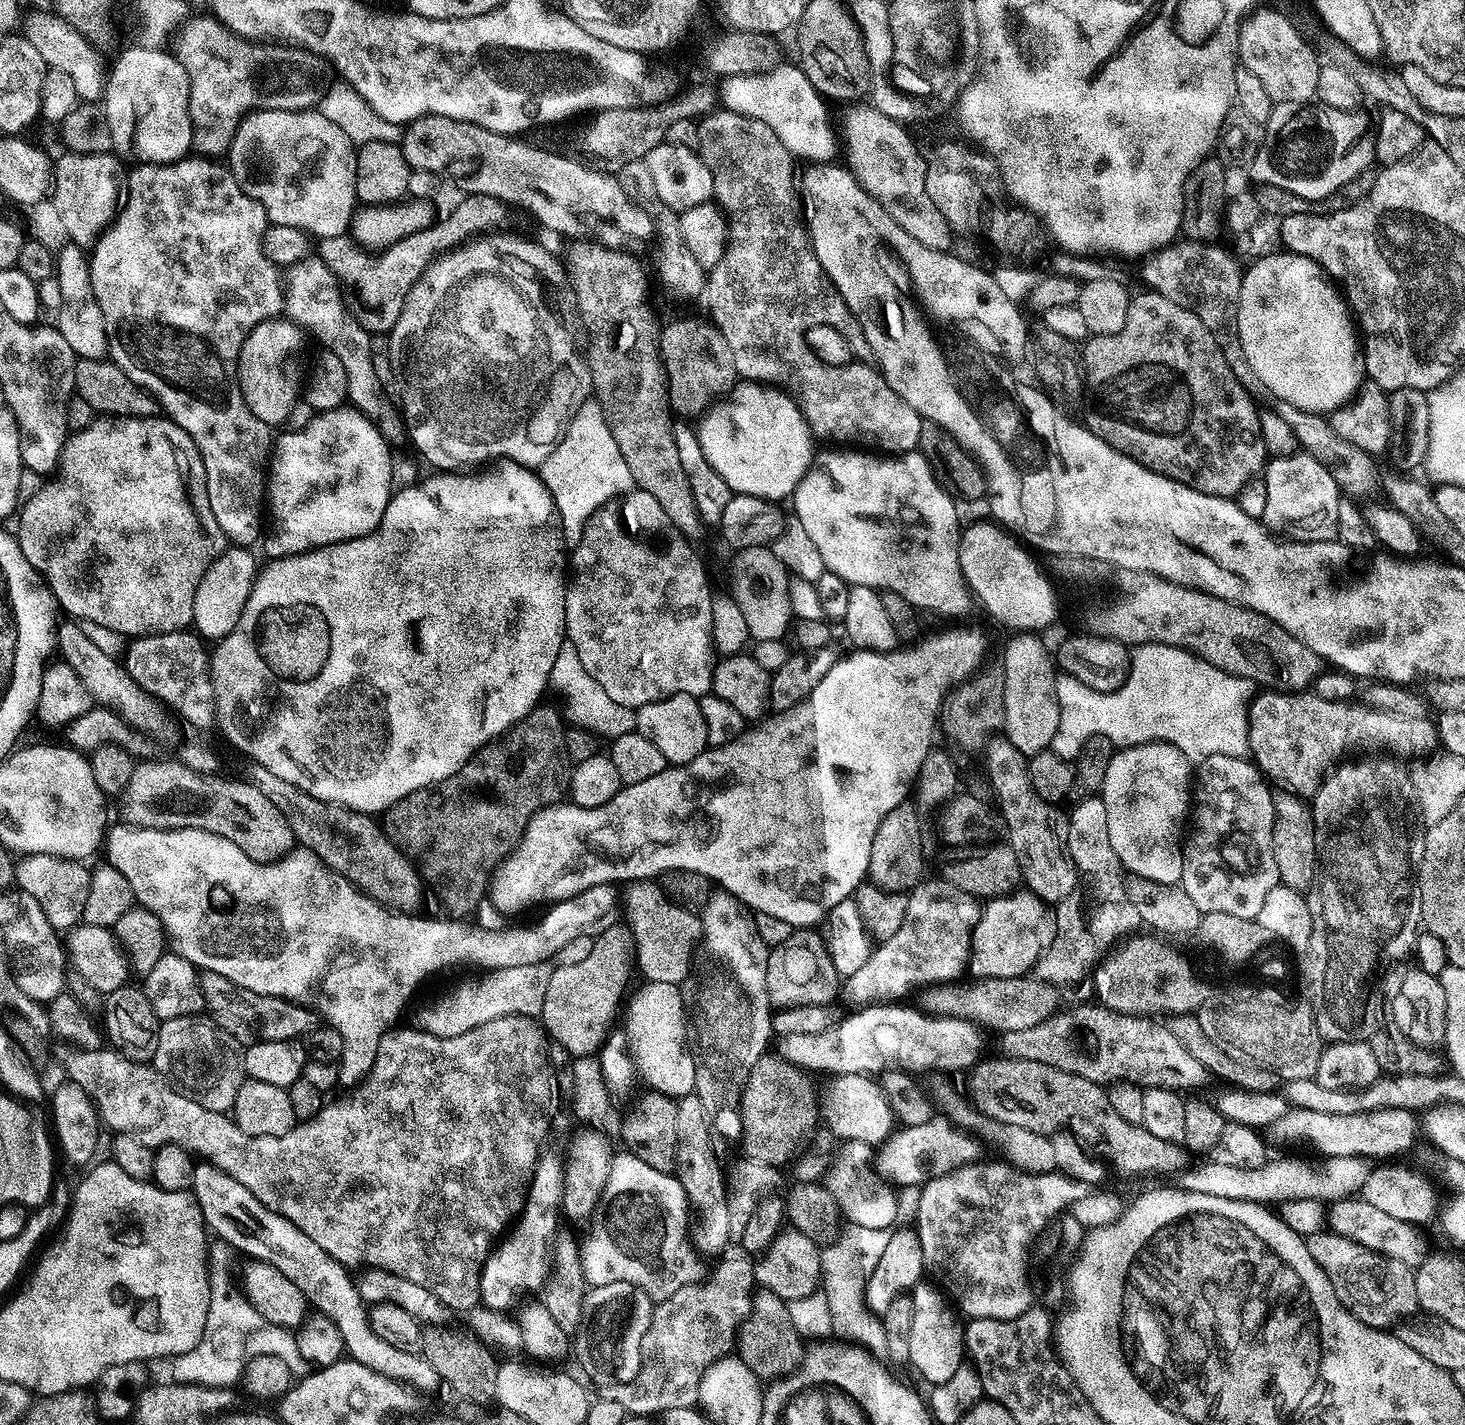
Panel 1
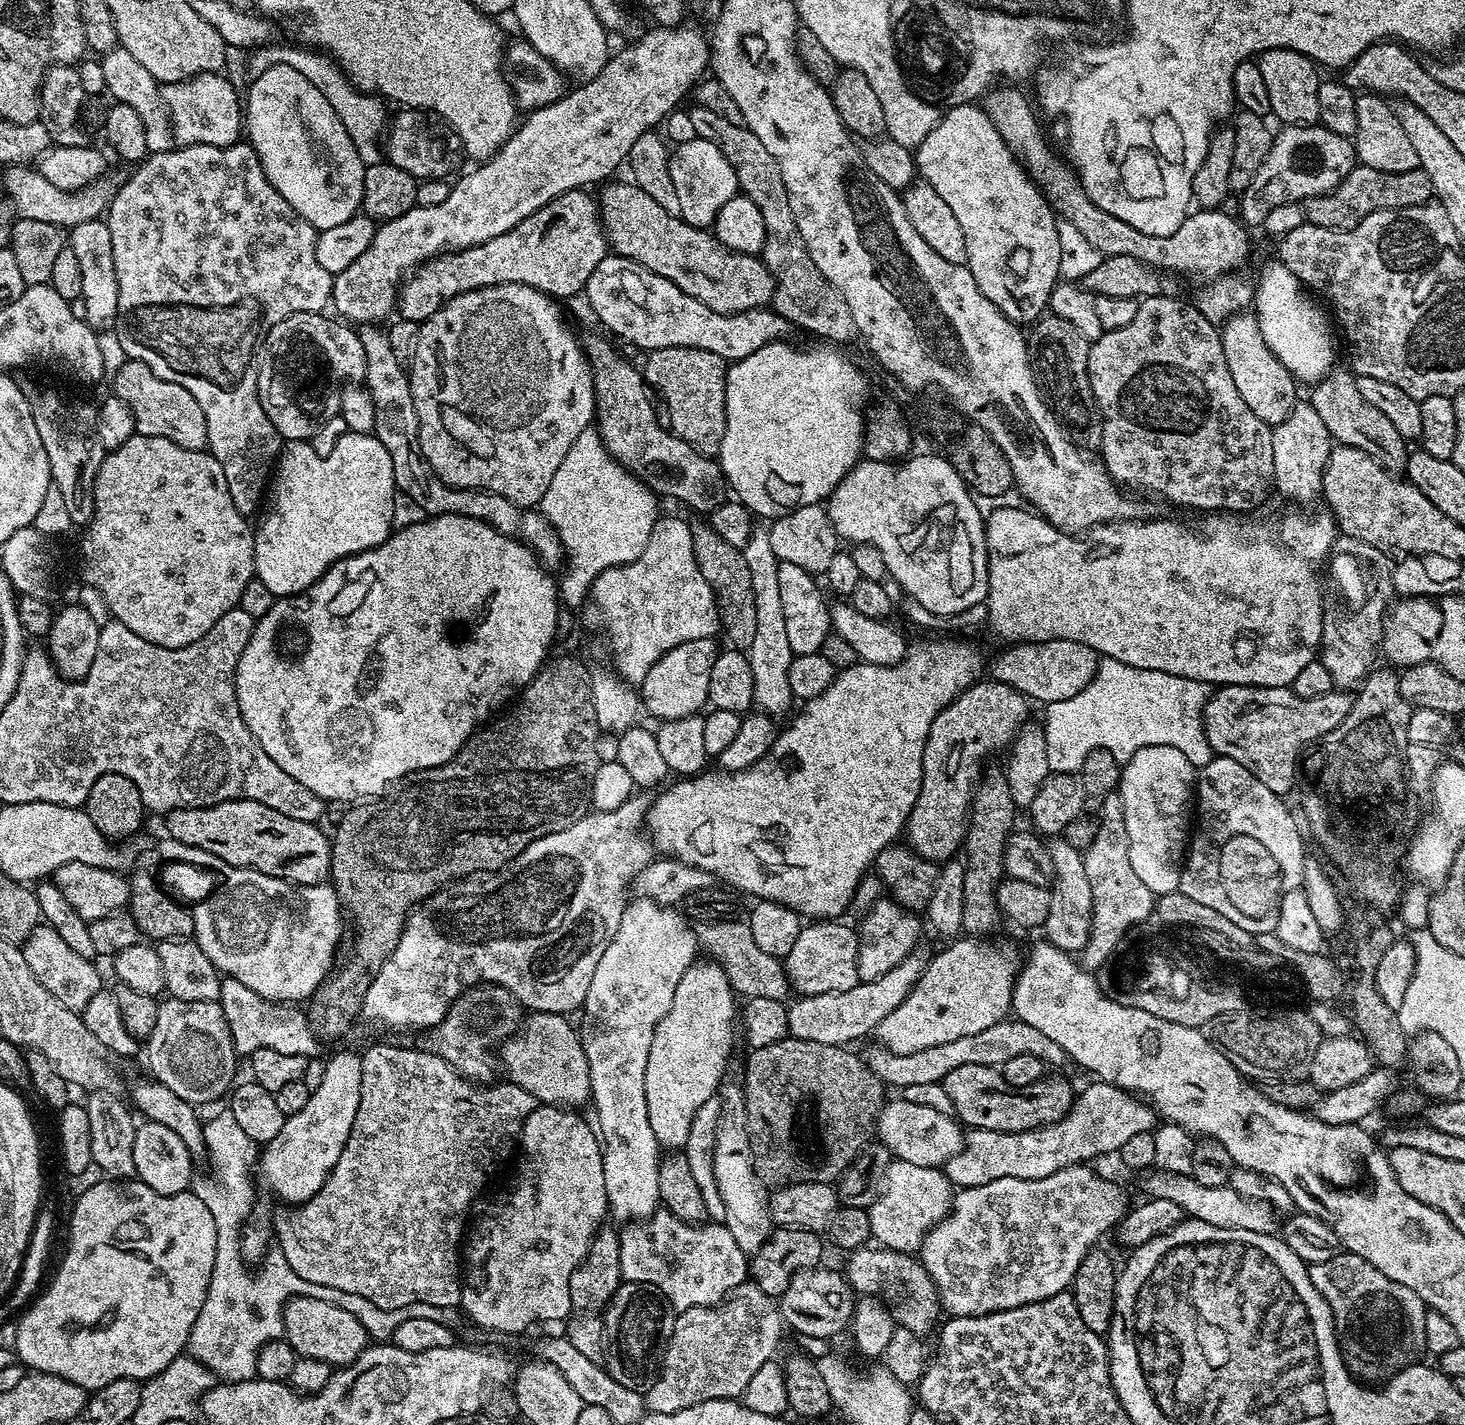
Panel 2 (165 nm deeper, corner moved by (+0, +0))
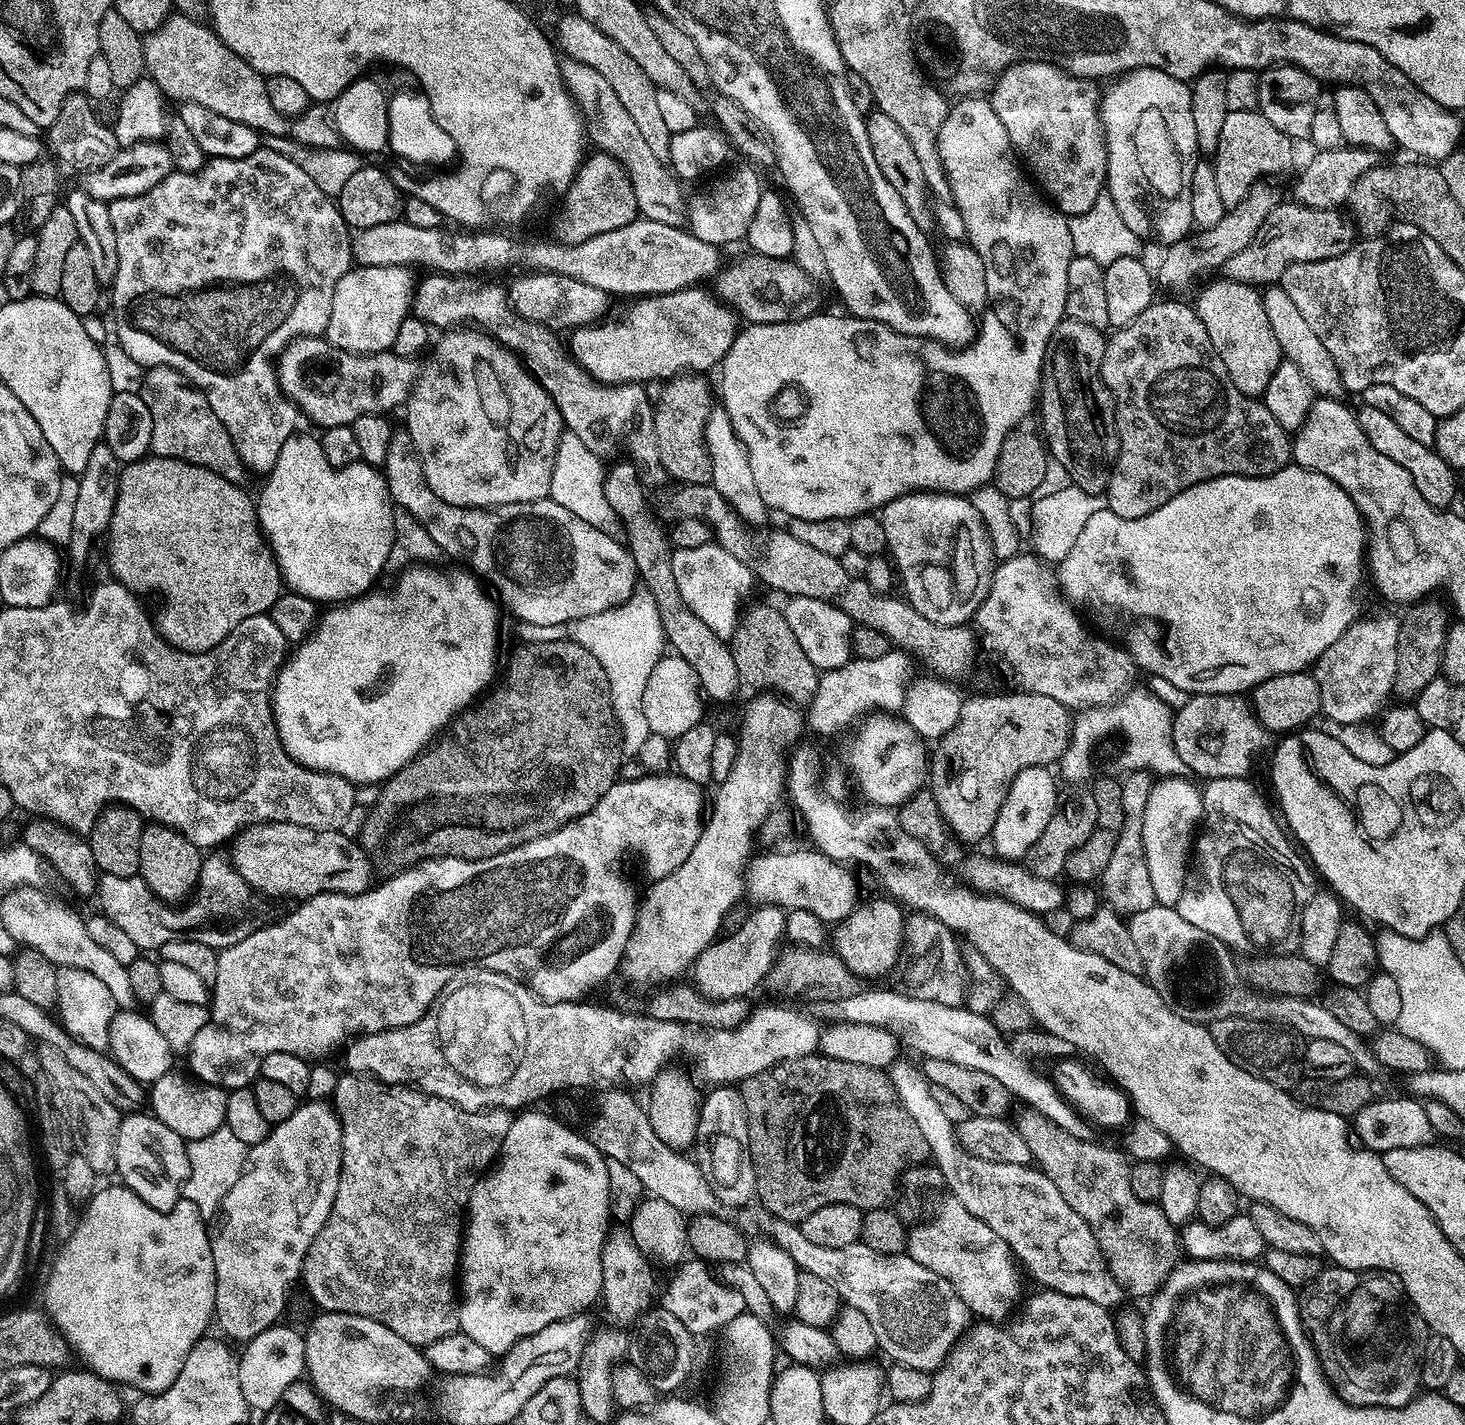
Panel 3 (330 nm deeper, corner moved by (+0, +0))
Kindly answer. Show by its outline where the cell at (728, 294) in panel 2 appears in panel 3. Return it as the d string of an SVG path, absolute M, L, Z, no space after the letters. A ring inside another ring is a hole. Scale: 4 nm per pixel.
M747 255L733 264L725 263L714 276L715 295L727 304L741 321L748 324L781 324L804 320L821 311L817 281L809 278L806 270L799 268L795 260Z

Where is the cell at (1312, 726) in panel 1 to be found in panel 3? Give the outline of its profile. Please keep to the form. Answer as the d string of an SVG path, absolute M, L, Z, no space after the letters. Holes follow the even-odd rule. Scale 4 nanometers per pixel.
M1219 692L1218 694L1192 694L1188 700L1173 715L1173 746L1181 765L1188 767L1193 772L1191 775L1204 776L1205 781L1217 780L1222 776L1247 777L1248 759L1255 752L1264 748L1264 739L1270 736L1269 729L1261 724L1259 717L1252 711L1249 701L1243 695L1230 692Z

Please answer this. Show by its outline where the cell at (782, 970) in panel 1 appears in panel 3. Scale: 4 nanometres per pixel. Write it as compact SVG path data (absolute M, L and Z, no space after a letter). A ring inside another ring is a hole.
M891 898L868 900L861 903L852 913L837 923L830 932L830 948L844 965L861 981L868 982L875 976L884 976L892 967L897 967L902 956L904 919L906 912Z

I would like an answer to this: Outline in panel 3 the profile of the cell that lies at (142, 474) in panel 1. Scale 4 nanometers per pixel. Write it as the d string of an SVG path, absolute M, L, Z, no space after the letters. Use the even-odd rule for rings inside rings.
M149 454L120 469L113 516L106 531L108 564L116 575L113 576L115 583L126 585L137 597L160 596L160 613L155 613L154 623L166 643L172 645L176 641L176 608L180 608L182 614L194 614L194 622L188 624L188 636L192 636L194 642L188 642L188 646L180 644L176 648L180 652L209 652L228 637L238 622L271 613L282 591L280 567L260 531L253 497L248 497L244 490L206 466L178 458ZM172 592L192 594L176 602Z

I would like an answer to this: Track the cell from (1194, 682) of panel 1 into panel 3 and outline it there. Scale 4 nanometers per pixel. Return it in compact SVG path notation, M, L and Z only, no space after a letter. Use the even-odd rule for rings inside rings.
M1146 688L1129 689L1118 701L1107 705L1095 705L1083 709L1073 719L1068 746L1058 761L1059 777L1074 784L1087 783L1092 776L1090 764L1092 752L1095 750L1100 738L1110 732L1118 731L1124 746L1120 758L1127 771L1154 770L1162 774L1177 769L1178 757L1173 746L1173 709L1156 694Z

